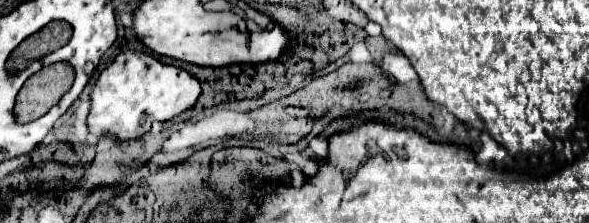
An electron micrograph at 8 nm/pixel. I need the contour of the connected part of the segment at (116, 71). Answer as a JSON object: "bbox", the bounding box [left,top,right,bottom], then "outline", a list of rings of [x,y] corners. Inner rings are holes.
{"bbox":[87,50,201,144],"outline":[[[127,50],[105,68],[91,92],[91,108],[87,116],[89,134],[97,140],[105,134],[117,144],[139,140],[151,130],[153,122],[165,122],[189,110],[201,94],[201,84],[185,70],[161,64],[145,52]]]}

